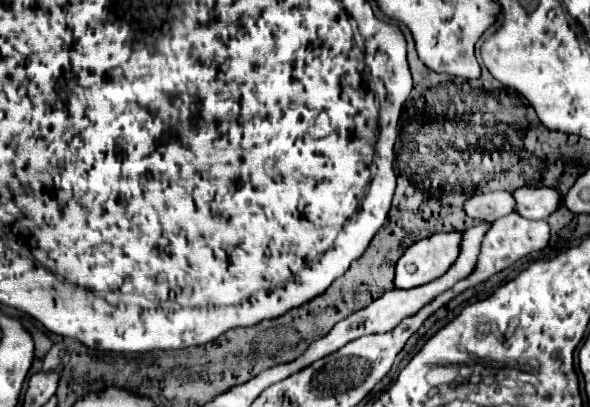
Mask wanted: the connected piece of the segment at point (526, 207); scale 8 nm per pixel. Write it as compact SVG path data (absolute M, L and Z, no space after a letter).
M520 187L512 191L516 199L516 213L526 219L546 219L560 203L558 191L548 187Z

